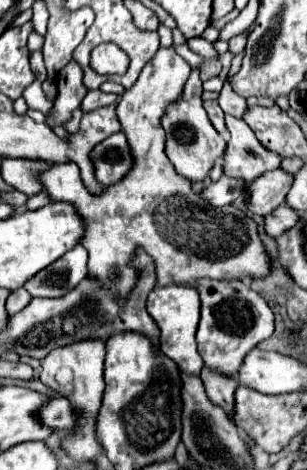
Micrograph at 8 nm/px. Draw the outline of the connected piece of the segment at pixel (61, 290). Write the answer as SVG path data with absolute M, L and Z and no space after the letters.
M76 245L58 259L58 263L50 263L50 267L44 267L38 275L34 275L24 289L30 291L32 297L62 297L86 277L86 261L86 249Z

